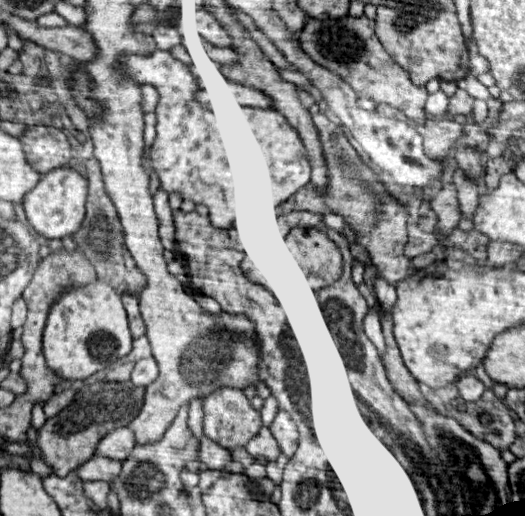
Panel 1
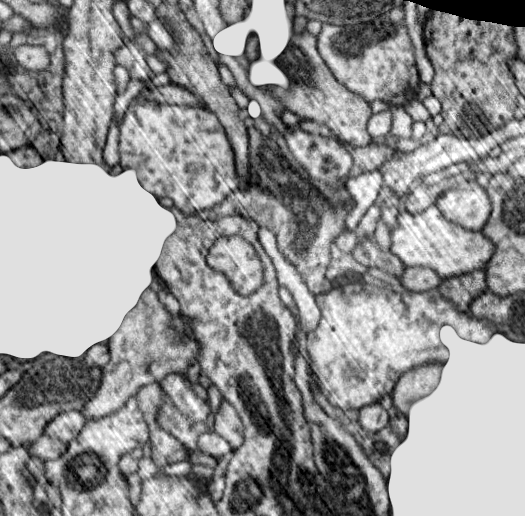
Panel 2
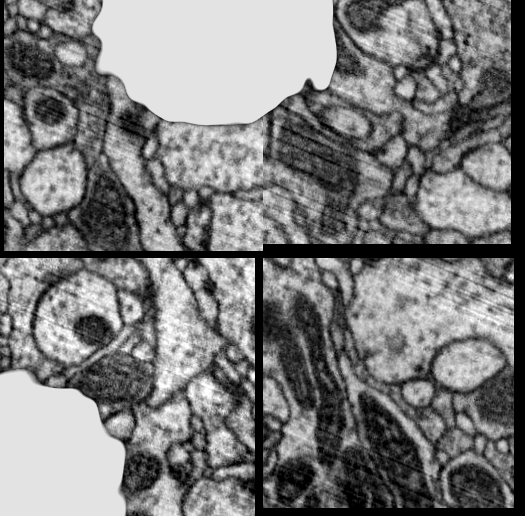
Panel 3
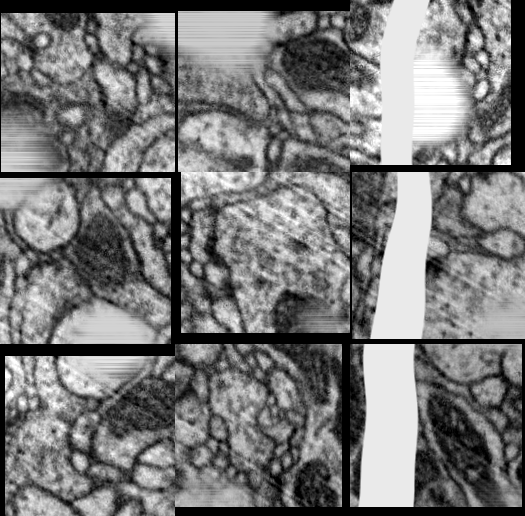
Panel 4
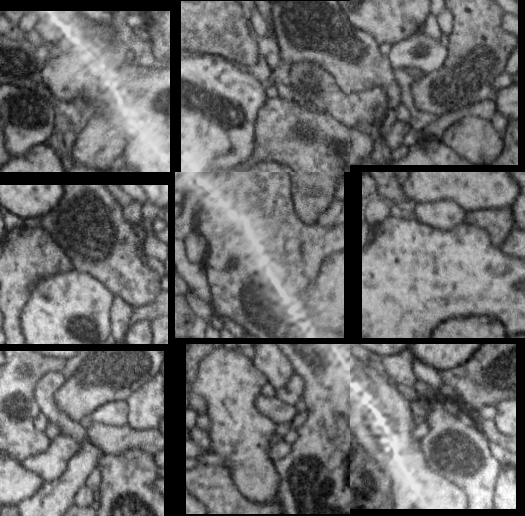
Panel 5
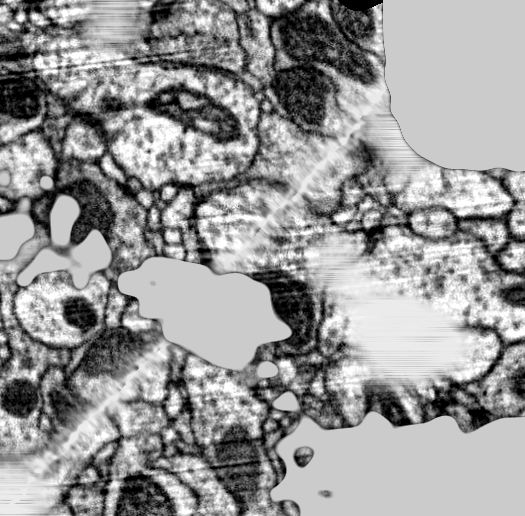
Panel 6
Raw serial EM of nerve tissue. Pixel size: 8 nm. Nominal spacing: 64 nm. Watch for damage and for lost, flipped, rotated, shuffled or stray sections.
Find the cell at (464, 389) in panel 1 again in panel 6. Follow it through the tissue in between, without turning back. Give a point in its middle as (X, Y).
(424, 388)

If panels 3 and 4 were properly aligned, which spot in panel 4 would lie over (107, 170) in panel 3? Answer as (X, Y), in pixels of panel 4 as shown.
(99, 201)

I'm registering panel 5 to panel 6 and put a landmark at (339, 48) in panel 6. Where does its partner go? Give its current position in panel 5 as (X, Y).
(343, 36)

